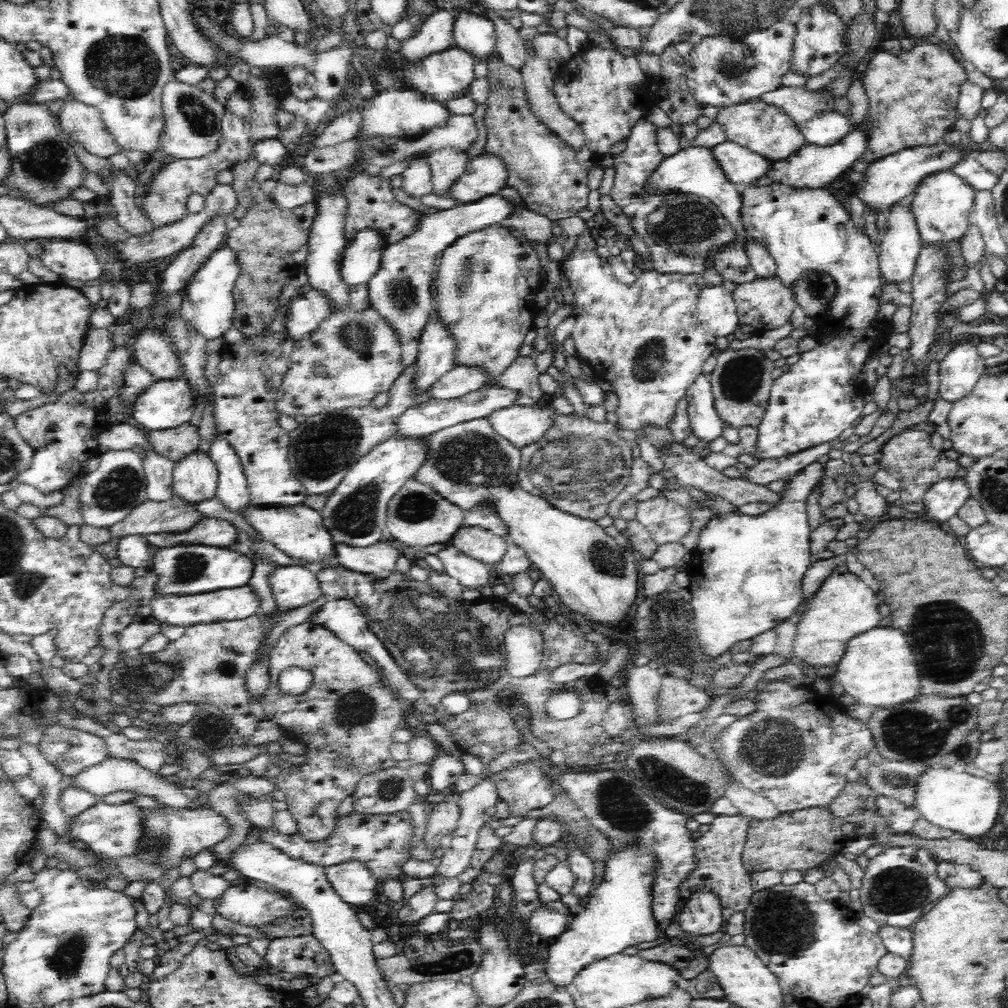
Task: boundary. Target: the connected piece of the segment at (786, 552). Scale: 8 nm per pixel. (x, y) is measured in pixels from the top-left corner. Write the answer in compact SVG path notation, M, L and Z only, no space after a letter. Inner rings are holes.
M820 460L813 461L780 491L783 503L778 508L769 509L759 517L749 517L738 512L713 515L701 532L698 546L692 550L683 569L689 575L690 584L687 589L692 593L690 604L694 613L695 640L704 667L730 652L734 644L775 630L776 626L790 618L802 603L802 578L812 564L809 551L812 530L808 525L805 501L822 476L824 467L820 465Z

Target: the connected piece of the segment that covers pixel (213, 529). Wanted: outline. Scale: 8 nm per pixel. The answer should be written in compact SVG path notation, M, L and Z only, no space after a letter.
M204 519L200 525L182 534L147 534L147 543L158 548L170 548L178 545L202 545L229 549L238 540L238 529L229 521L222 519Z

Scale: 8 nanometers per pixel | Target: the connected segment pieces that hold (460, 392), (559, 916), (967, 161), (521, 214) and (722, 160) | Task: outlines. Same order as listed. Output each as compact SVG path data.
M454 366L450 372L444 374L430 388L431 399L451 401L465 397L478 390L486 380L486 375L480 369Z
M538 907L528 916L528 924L532 933L544 938L558 938L569 929L572 915L558 912L548 907Z
M964 154L958 162L954 162L950 168L946 170L958 175L966 185L972 187L974 191L988 189L998 182L998 177L994 173L988 172L988 169L977 161L973 154Z
M525 206L514 208L506 218L506 223L521 232L528 241L548 244L553 222L544 214L535 212Z
M721 142L708 151L726 180L739 188L758 180L766 170L770 170L769 159L732 142Z

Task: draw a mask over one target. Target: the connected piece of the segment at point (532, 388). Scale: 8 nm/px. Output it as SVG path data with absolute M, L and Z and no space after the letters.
M519 356L517 361L502 376L497 382L497 386L510 388L512 390L519 390L533 399L540 399L546 395L538 385L538 376L540 372L536 367L536 358L534 356L525 357Z

